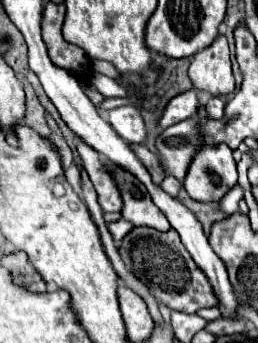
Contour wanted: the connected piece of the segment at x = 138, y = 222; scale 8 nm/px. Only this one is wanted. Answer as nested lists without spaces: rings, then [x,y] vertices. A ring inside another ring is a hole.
[[[114,168],[114,178],[124,198],[124,210],[122,210],[124,220],[132,222],[134,226],[156,228],[160,232],[170,230],[170,224],[164,218],[164,214],[156,210],[154,202],[148,198],[148,192],[144,190],[144,186],[140,186],[140,182],[136,182],[136,178],[132,178],[132,174],[128,174],[126,170]]]

